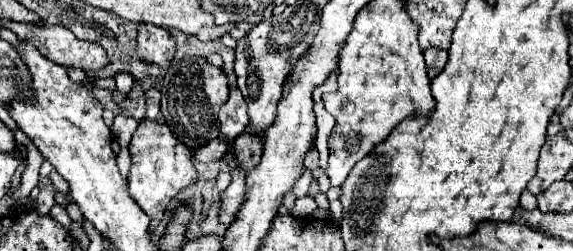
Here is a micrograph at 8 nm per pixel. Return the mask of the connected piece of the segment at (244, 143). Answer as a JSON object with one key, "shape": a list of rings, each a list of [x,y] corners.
{"shape":[[[244,132],[242,136],[236,136],[236,140],[234,140],[234,154],[236,154],[236,160],[238,160],[240,168],[250,172],[254,168],[254,164],[258,164],[260,156],[262,156],[260,138],[256,138],[250,132]]]}

